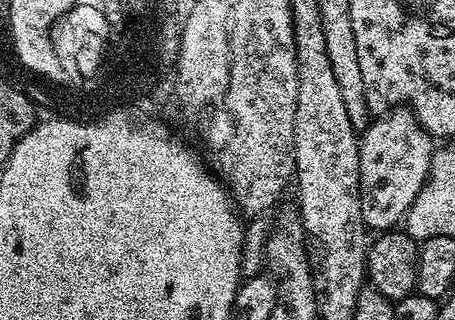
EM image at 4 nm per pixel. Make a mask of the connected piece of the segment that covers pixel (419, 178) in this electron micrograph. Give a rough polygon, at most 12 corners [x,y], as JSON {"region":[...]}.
{"region":[[407,108],[359,135],[365,227],[399,227],[434,139]]}

